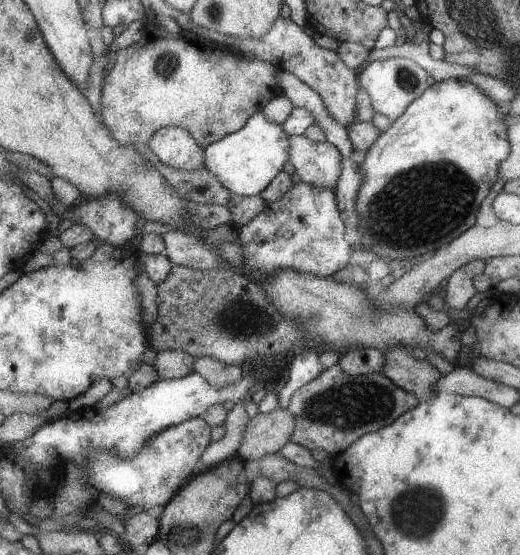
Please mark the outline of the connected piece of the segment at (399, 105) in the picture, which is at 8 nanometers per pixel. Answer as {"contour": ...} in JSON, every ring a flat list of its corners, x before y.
{"contour":[[393,57,365,64,358,71,358,86,365,88,376,112,394,121,399,119,408,110,408,107,428,90,427,78,429,78,427,72,415,61,403,57]]}

